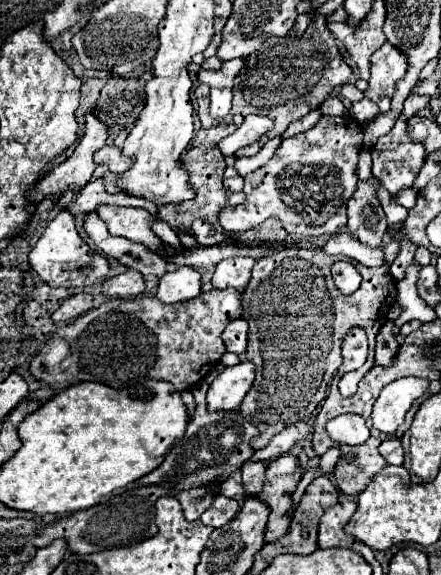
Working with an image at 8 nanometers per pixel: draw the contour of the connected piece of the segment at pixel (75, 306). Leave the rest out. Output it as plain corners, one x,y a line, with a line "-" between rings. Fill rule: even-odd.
81,292
81,294
71,296
69,300
65,300
65,302
61,304
61,308
51,314
51,320
53,320
53,322
71,322
71,320
75,320
77,316
85,314
87,310
91,310
91,308
93,308
93,296

